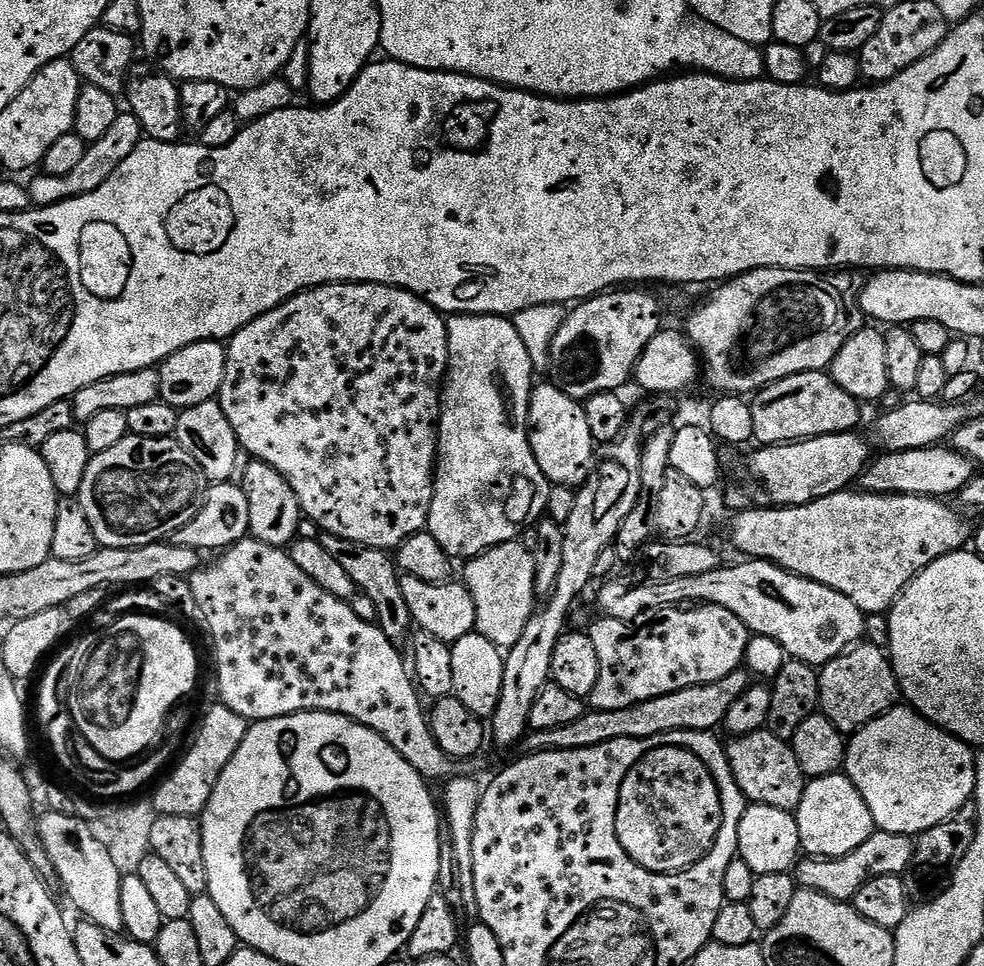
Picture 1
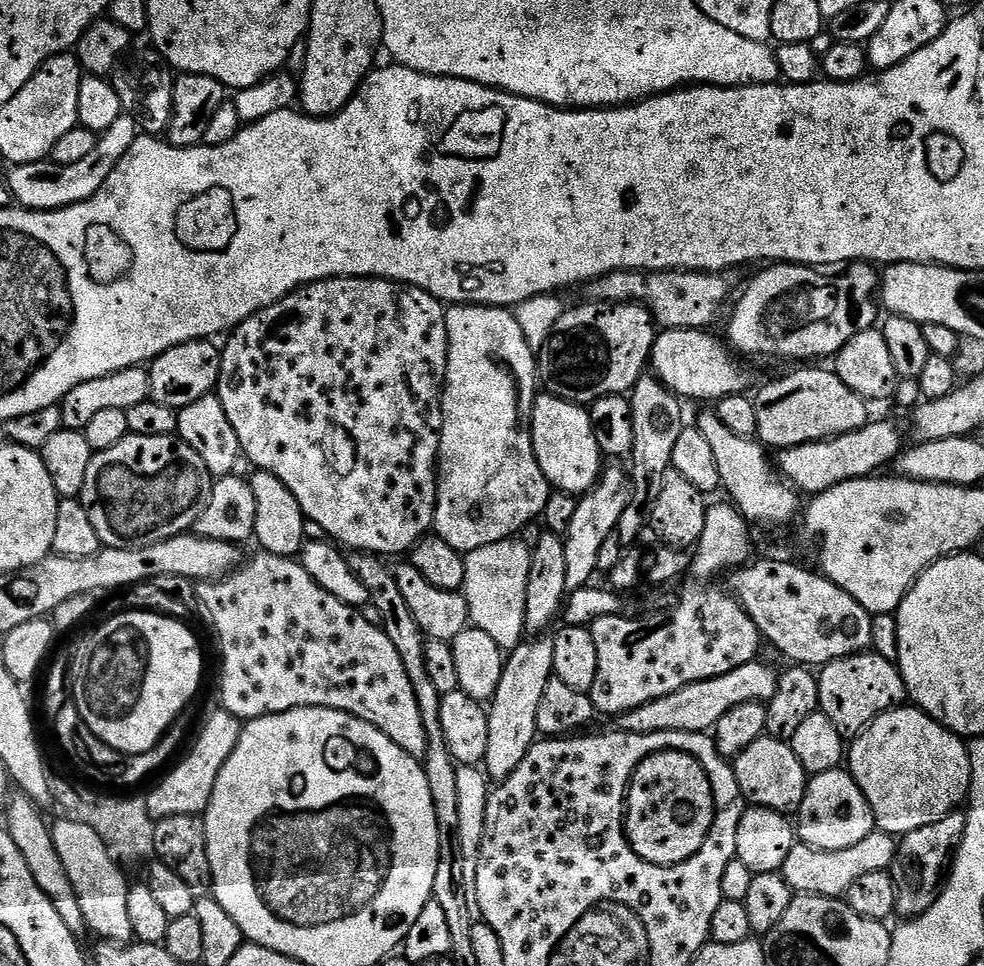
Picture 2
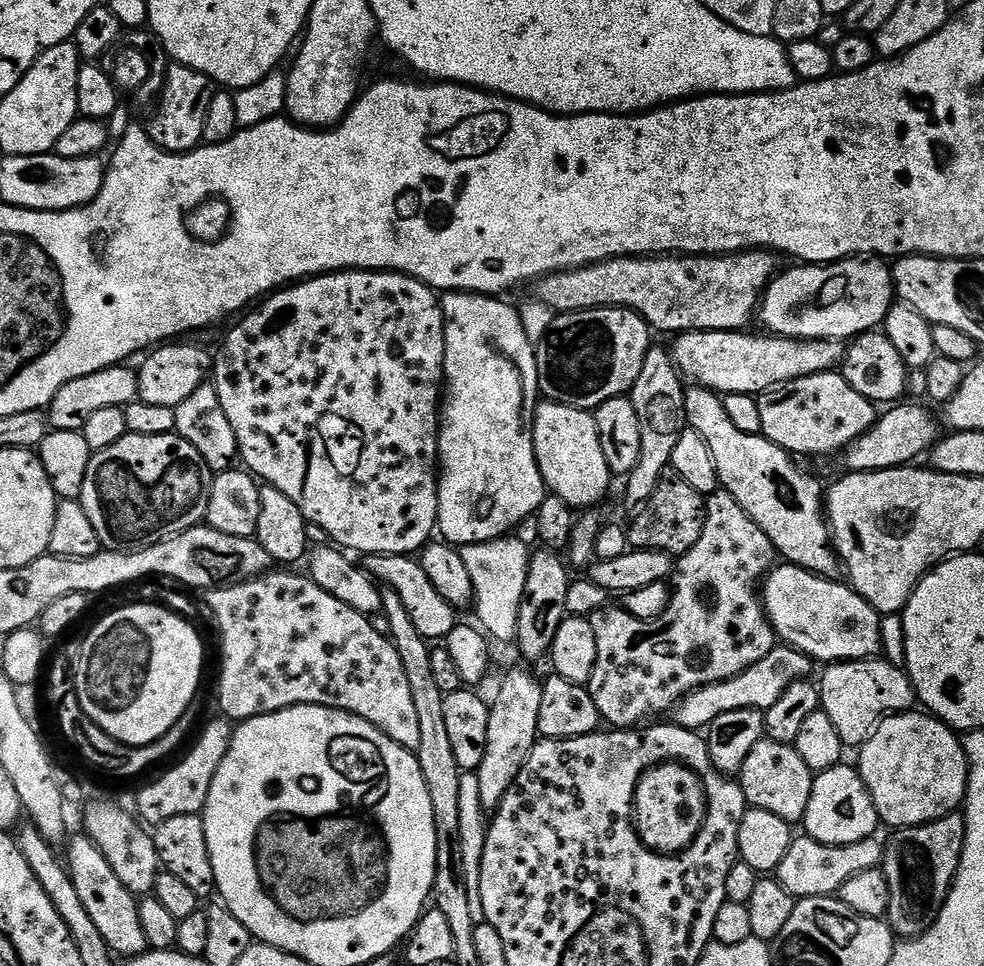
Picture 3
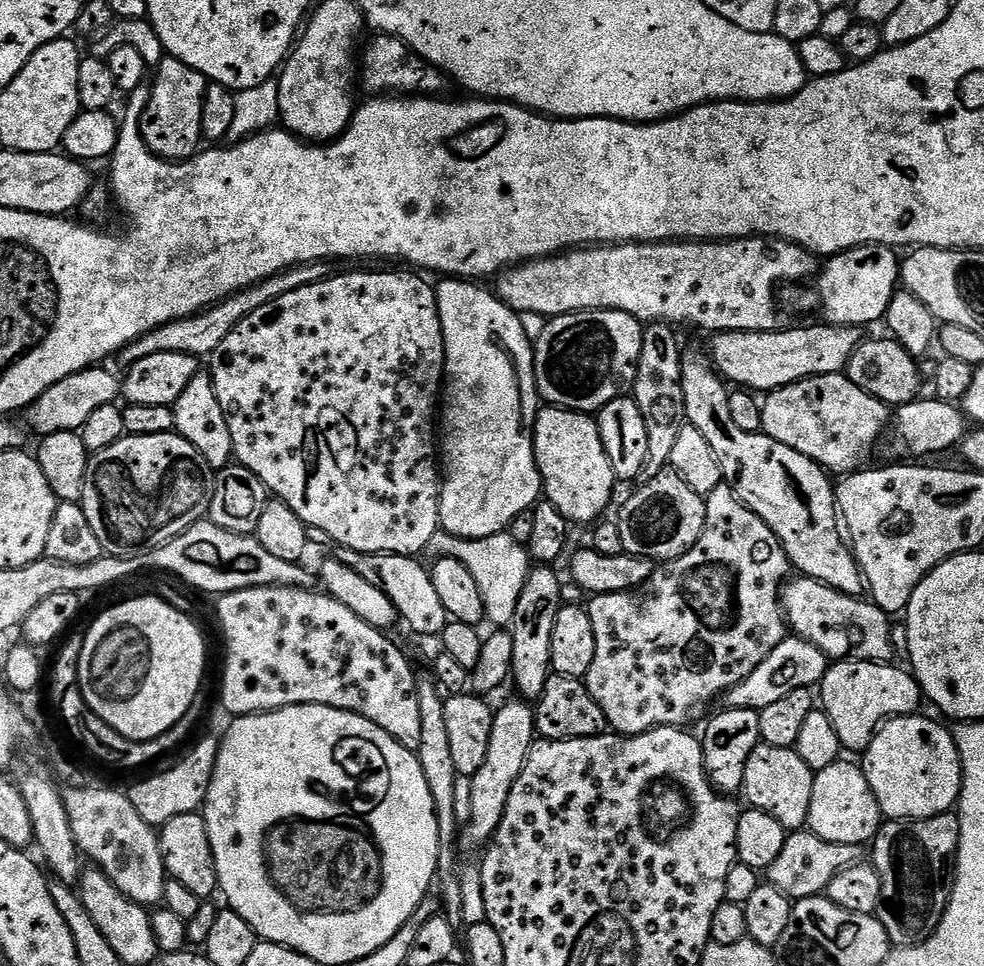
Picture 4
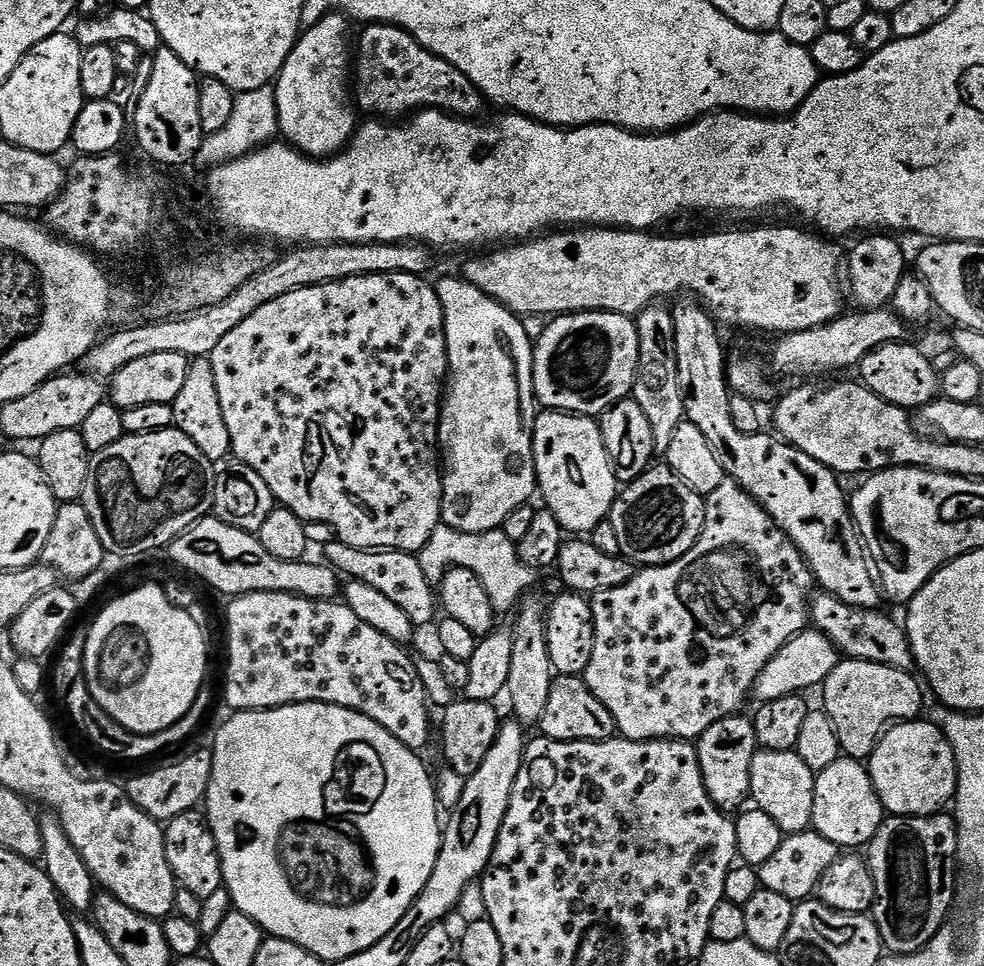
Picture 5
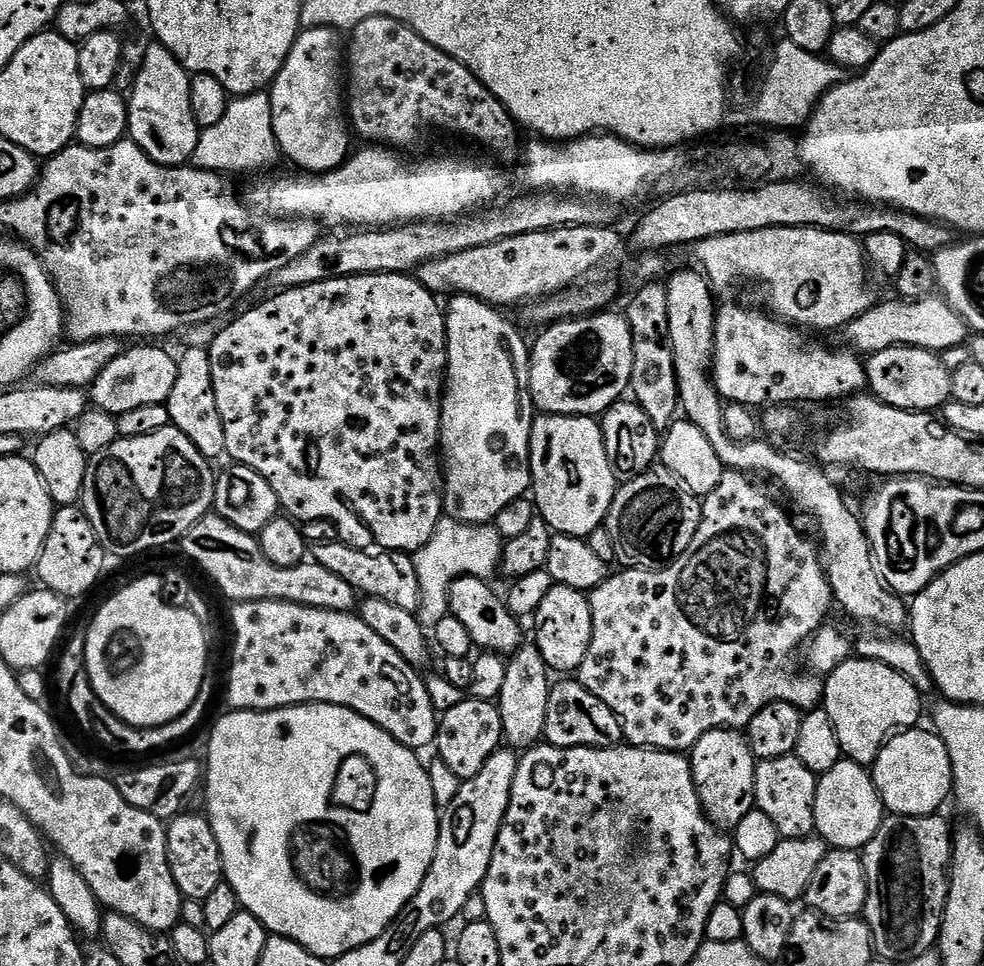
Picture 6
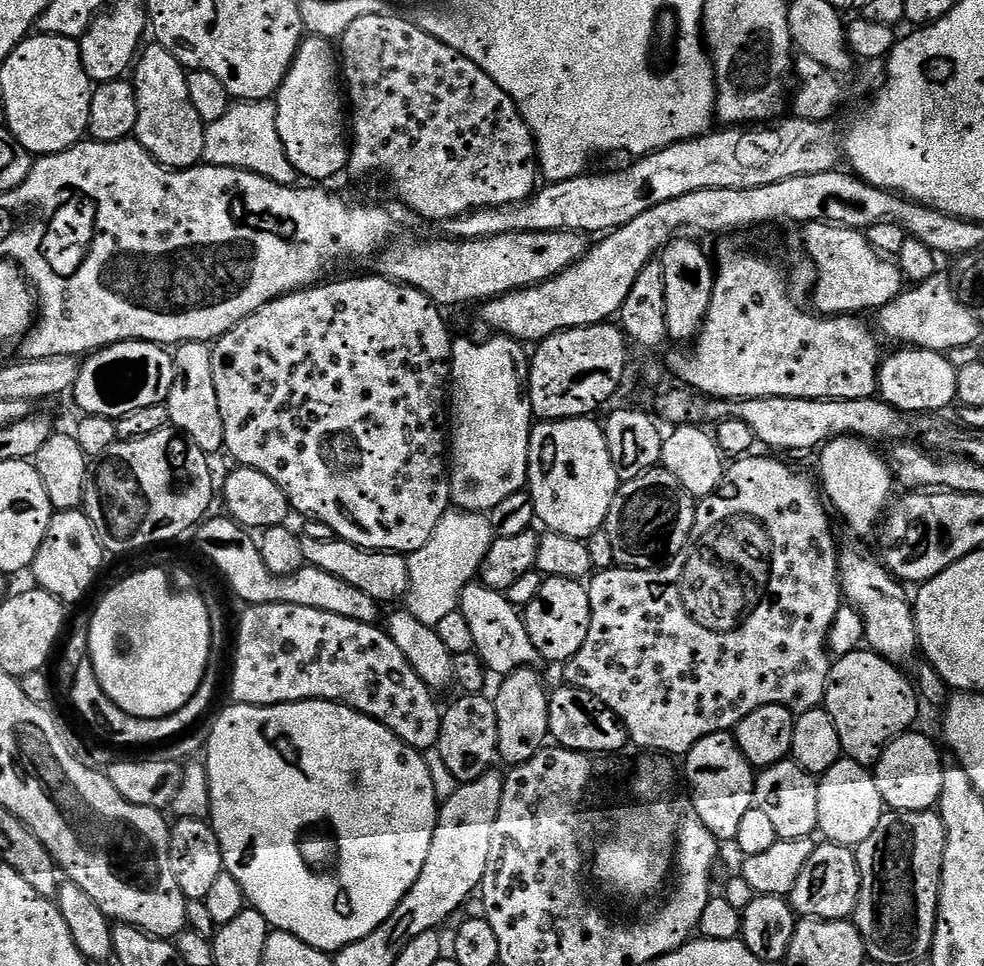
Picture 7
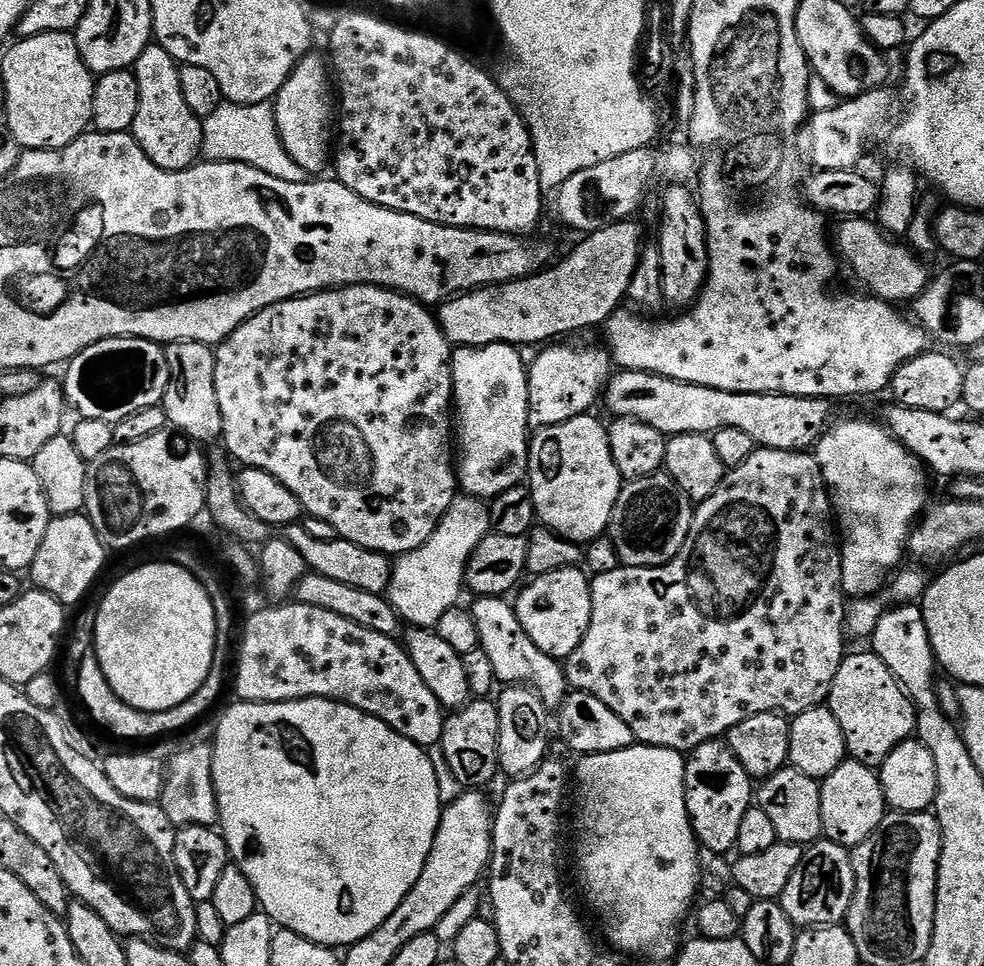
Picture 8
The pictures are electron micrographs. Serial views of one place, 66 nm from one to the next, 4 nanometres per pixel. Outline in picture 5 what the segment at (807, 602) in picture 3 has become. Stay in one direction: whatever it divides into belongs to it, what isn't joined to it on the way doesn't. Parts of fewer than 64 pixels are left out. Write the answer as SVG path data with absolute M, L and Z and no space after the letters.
M827 594L817 595L810 604L810 620L815 631L826 634L830 642L849 660L869 660L891 668L913 667L912 647L908 633L884 613L884 610L855 608Z

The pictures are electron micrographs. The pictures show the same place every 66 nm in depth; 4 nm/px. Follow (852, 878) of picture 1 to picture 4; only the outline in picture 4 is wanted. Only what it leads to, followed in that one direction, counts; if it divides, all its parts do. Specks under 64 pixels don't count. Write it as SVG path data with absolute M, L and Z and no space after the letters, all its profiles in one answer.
M796 830L785 835L782 854L778 854L778 858L774 858L774 862L767 868L766 880L782 890L782 894L786 894L789 900L805 900L827 893L830 882L834 882L834 874L852 864L861 863L865 856L865 849L861 845L826 842L810 830Z

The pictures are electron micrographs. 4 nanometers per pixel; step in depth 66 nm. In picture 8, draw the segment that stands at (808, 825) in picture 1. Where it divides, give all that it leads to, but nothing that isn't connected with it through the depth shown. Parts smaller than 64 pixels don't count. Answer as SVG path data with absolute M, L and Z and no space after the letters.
M851 758L845 759L838 770L834 770L834 774L824 777L820 785L820 797L823 835L832 843L842 844L849 850L870 838L886 815L886 801L879 775Z

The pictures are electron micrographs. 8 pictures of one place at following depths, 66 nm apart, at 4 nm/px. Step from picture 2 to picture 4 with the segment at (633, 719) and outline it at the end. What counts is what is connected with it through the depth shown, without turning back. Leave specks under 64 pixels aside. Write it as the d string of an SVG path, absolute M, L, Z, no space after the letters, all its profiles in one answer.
M795 634L785 635L784 640L738 686L734 686L726 693L726 704L730 708L755 708L757 710L779 702L785 694L803 688L815 689L828 673L830 658L818 646L806 642L801 636Z

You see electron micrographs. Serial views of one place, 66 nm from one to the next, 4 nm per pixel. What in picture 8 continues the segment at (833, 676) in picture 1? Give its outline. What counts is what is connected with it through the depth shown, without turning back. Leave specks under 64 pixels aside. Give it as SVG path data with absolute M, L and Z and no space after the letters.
M871 650L856 652L853 656L852 653L845 655L842 666L838 666L838 674L834 674L826 707L834 714L834 718L838 718L838 726L842 726L842 734L848 747L847 755L873 770L881 768L900 743L913 739L916 731L916 708L912 705L912 699L904 692L894 674L890 674L886 662L882 662L882 658L878 658Z

